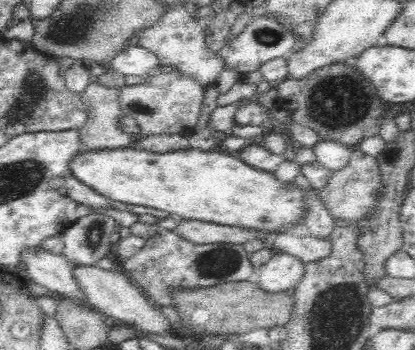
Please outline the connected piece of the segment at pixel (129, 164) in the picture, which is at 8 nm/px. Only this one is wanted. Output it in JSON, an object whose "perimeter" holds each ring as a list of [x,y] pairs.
{"perimeter":[[[135,146],[125,149],[107,149],[93,153],[79,153],[72,165],[73,176],[85,185],[104,195],[109,201],[121,201],[131,205],[145,205],[170,215],[178,215],[183,220],[197,220],[240,227],[266,235],[266,241],[272,236],[287,233],[301,225],[307,215],[307,192],[293,182],[283,181],[274,172],[257,169],[247,165],[237,154],[203,152],[195,149],[181,149],[173,153],[149,153]]]}

